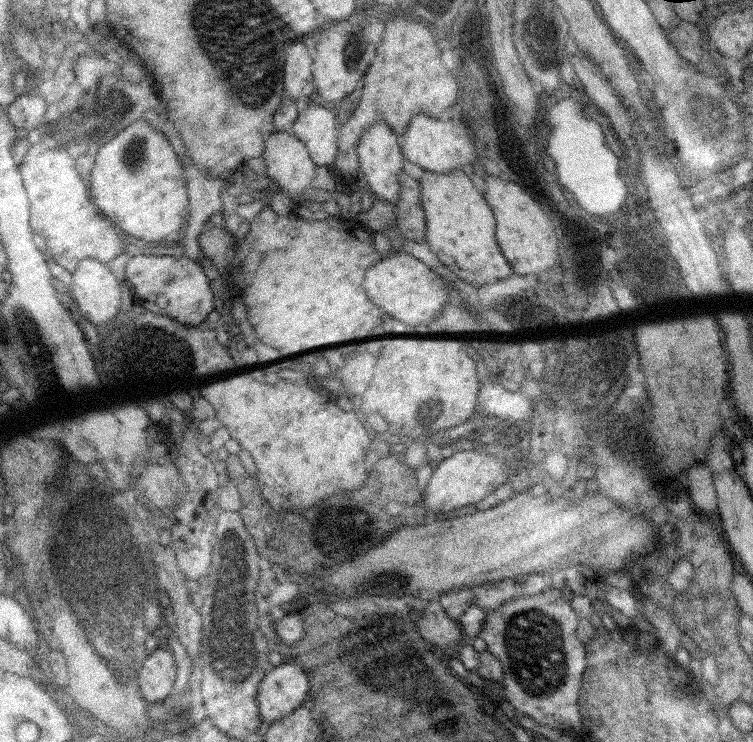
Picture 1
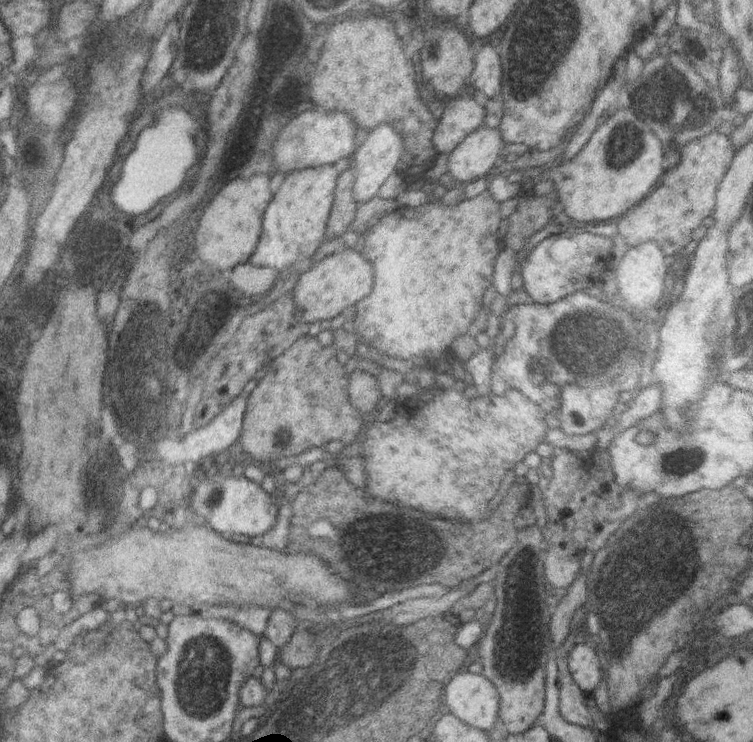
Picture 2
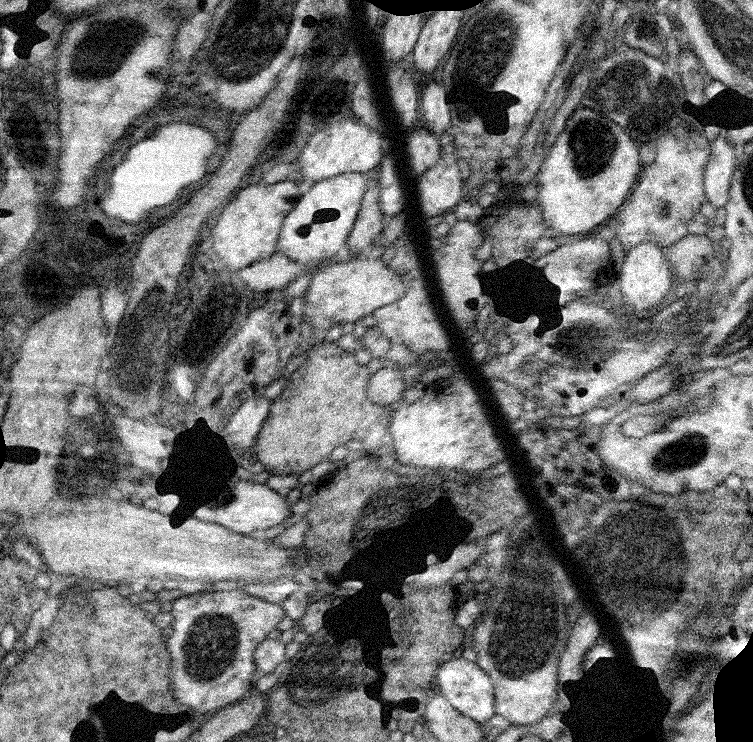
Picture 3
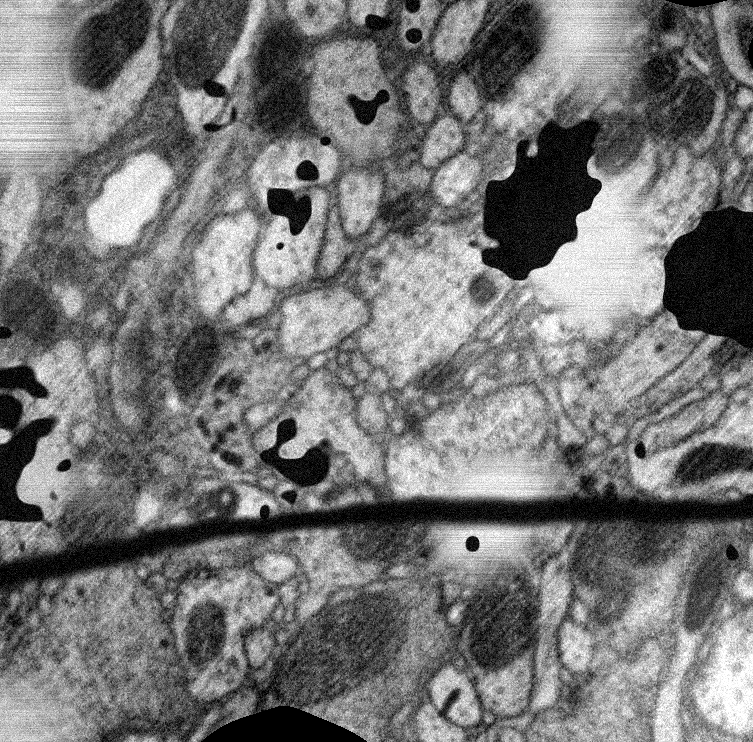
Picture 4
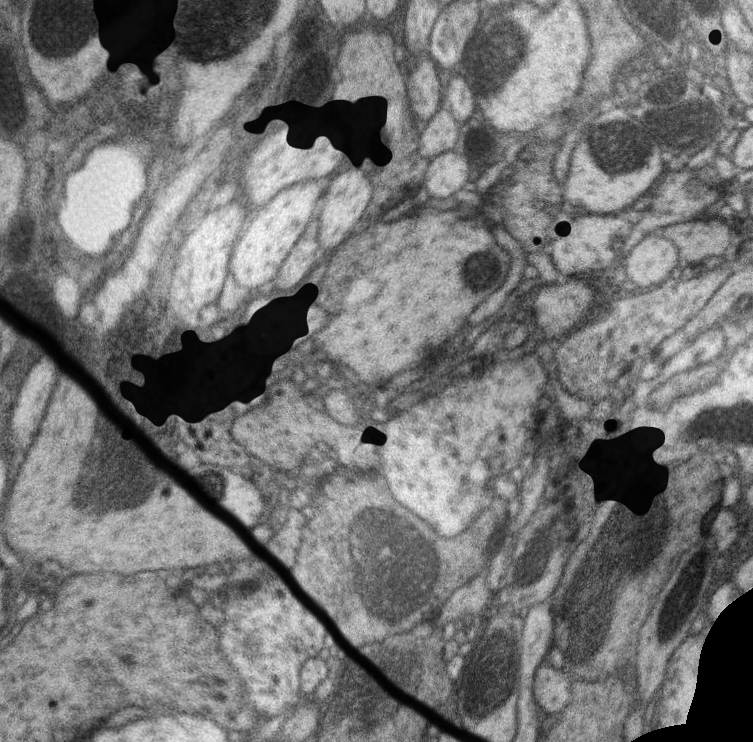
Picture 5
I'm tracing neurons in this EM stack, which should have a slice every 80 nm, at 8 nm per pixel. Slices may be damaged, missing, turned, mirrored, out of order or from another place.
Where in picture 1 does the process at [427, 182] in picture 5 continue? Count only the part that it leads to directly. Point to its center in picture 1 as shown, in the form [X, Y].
[286, 162]

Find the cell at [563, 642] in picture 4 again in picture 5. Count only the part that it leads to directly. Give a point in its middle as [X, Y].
[552, 690]

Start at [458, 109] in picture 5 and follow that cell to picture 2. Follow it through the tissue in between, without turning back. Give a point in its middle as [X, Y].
[487, 78]

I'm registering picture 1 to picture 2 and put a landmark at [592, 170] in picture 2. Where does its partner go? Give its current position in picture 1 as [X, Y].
[165, 185]

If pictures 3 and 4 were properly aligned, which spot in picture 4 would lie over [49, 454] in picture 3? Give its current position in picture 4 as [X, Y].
[63, 494]

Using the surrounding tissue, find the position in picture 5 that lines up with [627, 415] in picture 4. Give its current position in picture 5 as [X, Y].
[627, 383]

